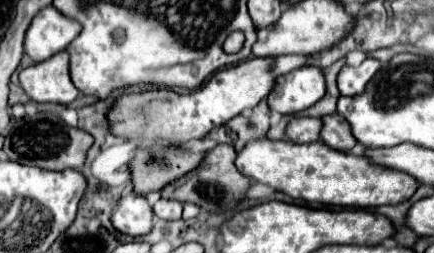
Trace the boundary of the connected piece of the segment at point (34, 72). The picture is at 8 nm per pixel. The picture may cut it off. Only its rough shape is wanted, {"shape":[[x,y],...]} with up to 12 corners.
{"shape":[[65,51],[19,71],[37,103],[71,103],[79,95]]}

